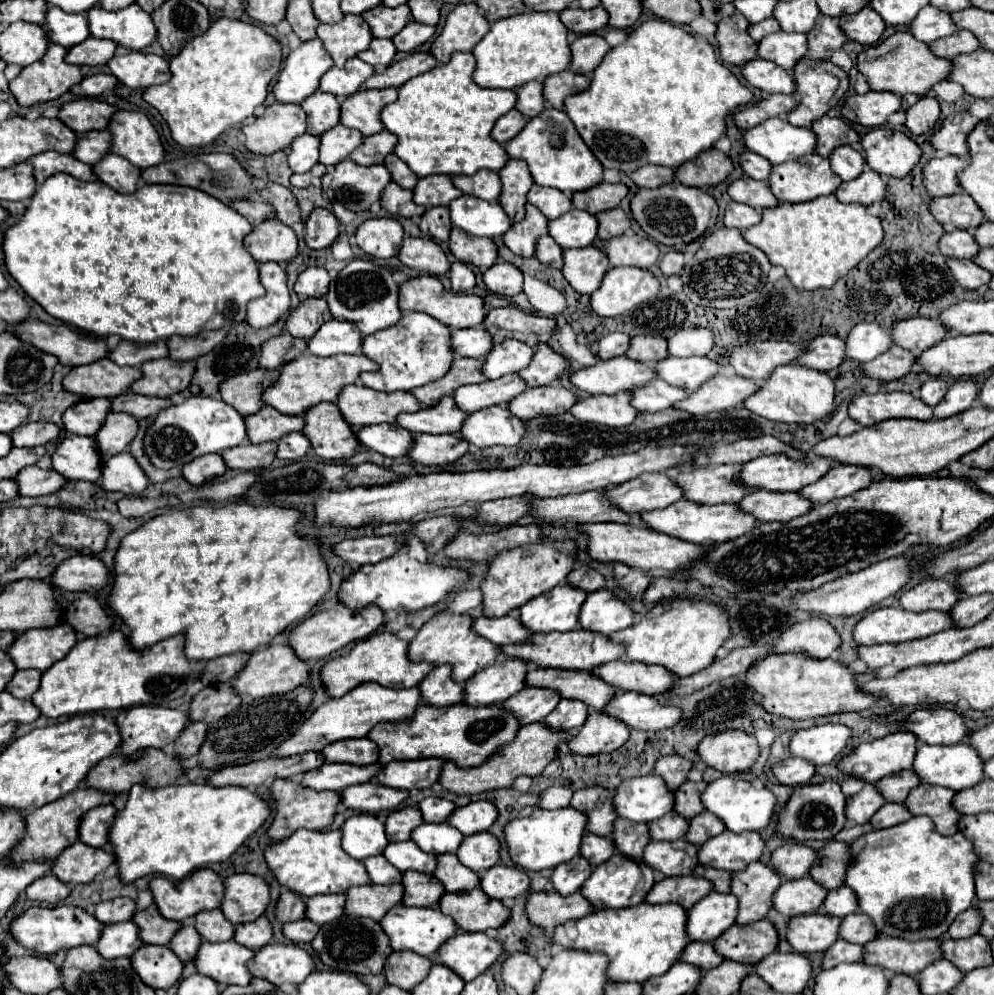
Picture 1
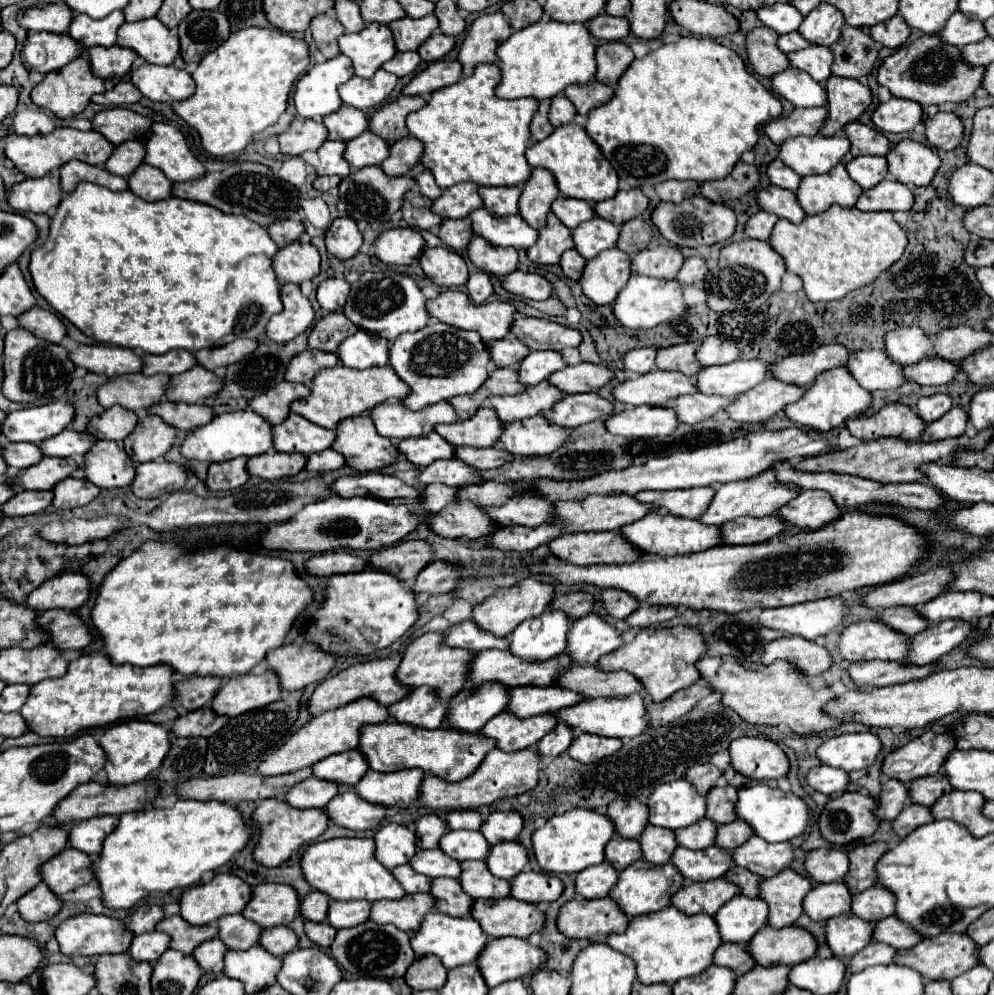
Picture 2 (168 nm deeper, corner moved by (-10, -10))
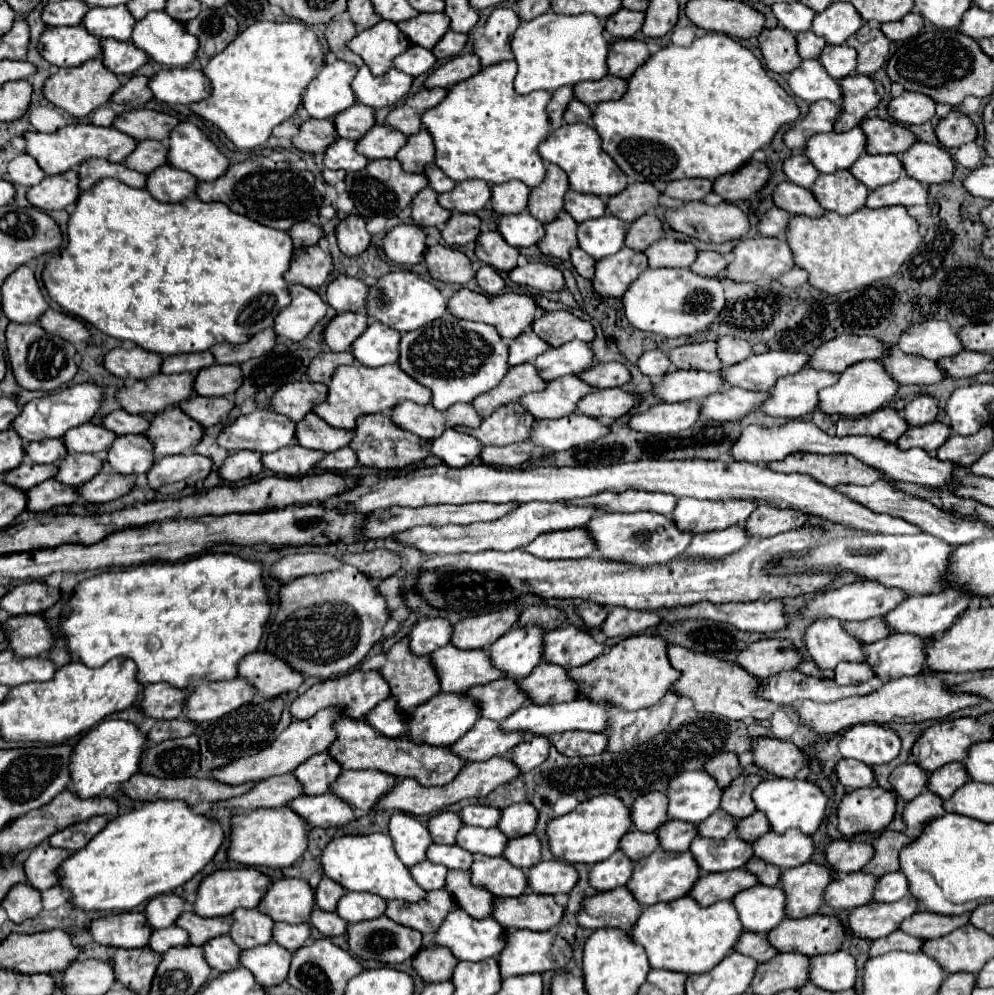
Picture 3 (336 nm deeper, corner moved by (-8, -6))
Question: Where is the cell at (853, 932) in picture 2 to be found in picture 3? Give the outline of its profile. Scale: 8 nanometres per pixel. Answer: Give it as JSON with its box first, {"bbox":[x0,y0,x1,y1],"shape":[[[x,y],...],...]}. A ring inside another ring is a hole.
{"bbox":[850,896,918,938],"shape":[[[906,896],[898,902],[870,902],[850,912],[850,930],[860,938],[882,938],[890,932],[898,930],[902,920],[914,916],[918,912],[918,902],[912,896]]]}

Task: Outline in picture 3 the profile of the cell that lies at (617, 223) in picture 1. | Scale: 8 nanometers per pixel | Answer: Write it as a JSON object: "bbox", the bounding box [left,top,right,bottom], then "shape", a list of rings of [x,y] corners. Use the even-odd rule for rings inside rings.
{"bbox":[626,214,664,252],"shape":[[[646,214],[630,224],[630,232],[626,234],[626,246],[632,250],[644,252],[650,244],[664,238],[664,228],[658,216]]]}

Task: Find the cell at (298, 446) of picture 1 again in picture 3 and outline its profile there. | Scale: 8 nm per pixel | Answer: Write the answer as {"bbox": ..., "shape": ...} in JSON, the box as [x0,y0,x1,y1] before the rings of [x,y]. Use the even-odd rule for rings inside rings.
{"bbox":[318,448,358,472],"shape":[[[340,448],[338,452],[332,452],[326,456],[326,460],[322,460],[322,464],[318,464],[322,470],[326,472],[346,472],[352,470],[354,466],[358,466],[358,458],[352,452],[352,448]]]}

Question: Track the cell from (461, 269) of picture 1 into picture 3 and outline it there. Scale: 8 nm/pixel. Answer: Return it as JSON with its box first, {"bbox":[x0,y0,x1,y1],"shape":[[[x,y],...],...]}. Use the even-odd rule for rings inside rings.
{"bbox":[476,266,504,294],"shape":[[[482,266],[476,274],[476,280],[486,294],[498,294],[504,288],[504,278],[492,266]]]}

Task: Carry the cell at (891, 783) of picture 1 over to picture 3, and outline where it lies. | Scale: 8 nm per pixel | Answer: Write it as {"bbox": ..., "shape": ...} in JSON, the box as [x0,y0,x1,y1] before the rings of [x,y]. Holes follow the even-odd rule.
{"bbox":[928,762,970,800],"shape":[[[952,762],[946,764],[934,772],[930,772],[930,782],[928,782],[928,790],[932,790],[934,794],[938,794],[940,798],[948,800],[962,784],[970,782],[970,774],[966,770],[966,766],[962,762]]]}

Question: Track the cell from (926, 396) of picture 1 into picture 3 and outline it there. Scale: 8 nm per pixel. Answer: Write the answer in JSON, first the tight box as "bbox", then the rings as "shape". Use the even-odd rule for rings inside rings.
{"bbox":[904,396,938,426],"shape":[[[916,396],[912,402],[904,408],[904,420],[908,426],[922,426],[936,420],[938,414],[938,402],[930,396]]]}

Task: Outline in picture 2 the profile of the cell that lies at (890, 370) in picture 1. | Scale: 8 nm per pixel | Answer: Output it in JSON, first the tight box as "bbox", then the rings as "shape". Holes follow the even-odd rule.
{"bbox":[902,356,958,384],"shape":[[[926,356],[924,360],[920,360],[918,364],[912,366],[904,366],[902,368],[904,378],[908,382],[916,382],[916,384],[948,384],[954,380],[958,366],[954,362],[946,362],[938,356]]]}

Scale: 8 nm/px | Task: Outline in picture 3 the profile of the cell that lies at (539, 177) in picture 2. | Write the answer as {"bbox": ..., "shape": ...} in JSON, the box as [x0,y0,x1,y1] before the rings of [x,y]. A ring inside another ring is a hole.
{"bbox":[530,164,570,224],"shape":[[[550,164],[544,182],[530,194],[530,214],[538,216],[538,220],[542,220],[544,224],[552,222],[564,208],[564,194],[568,188],[570,184],[566,172],[560,166]]]}

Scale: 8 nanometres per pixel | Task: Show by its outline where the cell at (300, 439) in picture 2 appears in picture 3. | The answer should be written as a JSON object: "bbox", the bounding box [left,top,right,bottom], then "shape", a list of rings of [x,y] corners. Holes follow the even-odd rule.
{"bbox":[298,412,354,452],"shape":[[[310,412],[302,422],[298,422],[298,444],[304,448],[314,448],[322,452],[336,452],[350,444],[354,432],[338,430],[326,424],[320,416]]]}

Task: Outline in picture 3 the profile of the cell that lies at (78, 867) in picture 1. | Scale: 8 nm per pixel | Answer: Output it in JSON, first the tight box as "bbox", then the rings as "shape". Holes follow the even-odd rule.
{"bbox":[24,840,70,890],"shape":[[[45,840],[30,852],[28,860],[24,862],[26,882],[36,890],[46,890],[56,886],[58,884],[56,870],[68,856],[70,854],[66,850],[54,848],[50,846],[48,840]]]}

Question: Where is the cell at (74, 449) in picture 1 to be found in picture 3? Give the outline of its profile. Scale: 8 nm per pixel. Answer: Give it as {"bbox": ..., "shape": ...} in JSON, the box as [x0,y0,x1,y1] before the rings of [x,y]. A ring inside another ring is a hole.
{"bbox":[106,436,156,474],"shape":[[[118,436],[108,450],[106,466],[122,474],[146,474],[156,460],[148,436]]]}

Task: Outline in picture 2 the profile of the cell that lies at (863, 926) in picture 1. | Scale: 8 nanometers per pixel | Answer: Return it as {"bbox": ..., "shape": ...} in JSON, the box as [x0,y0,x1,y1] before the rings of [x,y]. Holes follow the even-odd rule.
{"bbox":[872,916,920,950],"shape":[[[894,916],[880,920],[874,926],[872,932],[872,940],[874,942],[884,942],[896,950],[900,948],[912,948],[918,944],[920,936],[916,936],[914,932],[908,932],[908,928],[904,928],[904,924],[900,924],[900,920],[896,920]]]}

